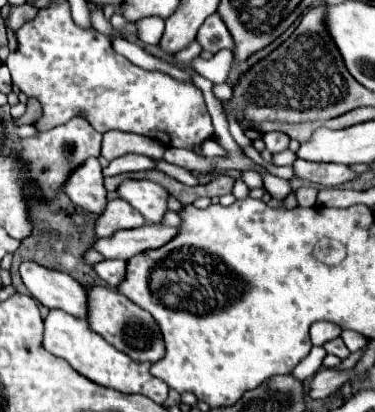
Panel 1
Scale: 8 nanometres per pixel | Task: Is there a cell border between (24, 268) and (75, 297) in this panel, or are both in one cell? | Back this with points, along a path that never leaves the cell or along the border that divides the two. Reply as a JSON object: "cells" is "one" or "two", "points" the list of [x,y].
{"cells":"one","points":[[26,276]]}

